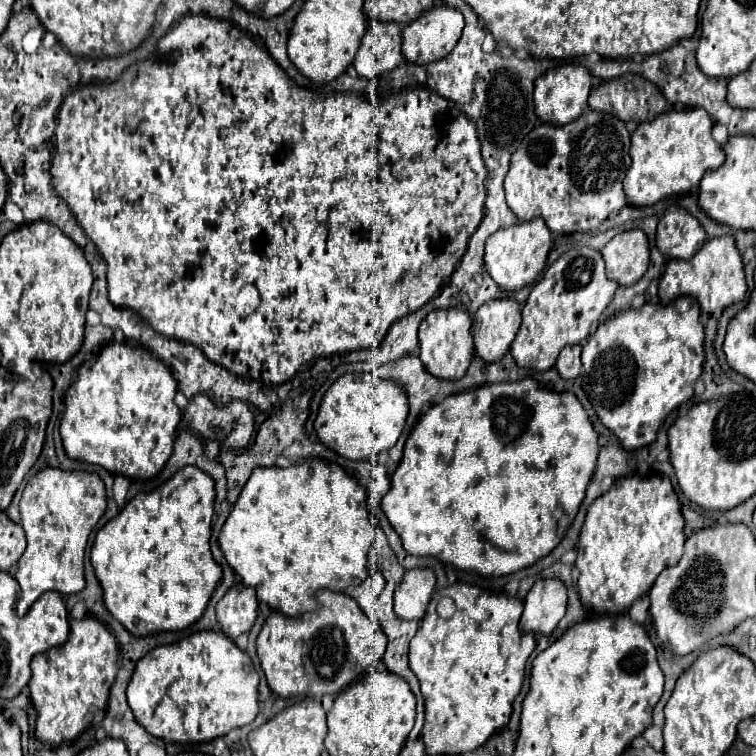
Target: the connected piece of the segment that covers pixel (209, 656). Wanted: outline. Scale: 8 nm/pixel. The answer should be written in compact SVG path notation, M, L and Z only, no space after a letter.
M198 631L198 633L178 641L178 643L156 647L146 657L142 657L142 661L138 661L138 667L134 669L134 675L132 675L130 685L128 685L128 705L130 705L136 721L154 737L164 739L164 741L172 741L172 743L204 743L204 741L212 741L216 737L230 733L236 727L244 727L250 721L254 721L254 717L258 715L258 673L252 665L252 659L244 651L240 651L236 647L236 643L232 639L228 639L224 633L220 633L220 631Z

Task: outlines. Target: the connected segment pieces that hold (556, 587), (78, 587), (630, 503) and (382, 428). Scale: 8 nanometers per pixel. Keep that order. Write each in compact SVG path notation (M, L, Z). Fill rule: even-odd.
M540 579L524 599L522 633L550 635L566 613L566 587L560 579Z
M46 467L28 481L20 501L20 523L26 533L28 547L18 561L14 575L22 589L18 601L20 617L24 617L30 605L46 591L56 591L66 597L84 589L84 551L88 535L104 511L106 489L104 481L96 473Z
M652 475L652 477L620 477L614 481L610 491L600 495L588 509L586 521L576 545L578 559L578 593L582 605L600 613L620 615L626 613L628 607L646 595L656 577L670 565L678 563L684 555L684 519L680 511L678 495L666 475Z
M346 373L324 393L314 429L322 445L346 459L362 461L394 447L406 425L406 417L406 393L398 383L378 379L374 373Z

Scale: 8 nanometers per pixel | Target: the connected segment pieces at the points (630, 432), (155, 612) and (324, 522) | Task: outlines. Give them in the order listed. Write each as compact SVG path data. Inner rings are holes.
M678 297L678 301L672 301L670 305L660 305L660 303L644 303L640 309L626 309L626 311L620 311L616 315L612 315L608 321L604 321L596 333L592 333L582 349L582 367L584 367L584 373L582 373L582 389L588 397L588 401L592 403L596 415L598 415L598 421L608 427L616 437L618 441L622 443L624 449L628 451L634 451L634 449L640 449L640 447L646 447L650 443L656 441L656 433L658 433L658 427L660 423L684 401L688 401L692 395L694 395L694 381L700 377L702 373L702 365L704 365L704 327L700 325L700 309L698 309L698 303L694 301L694 297Z
M184 467L172 479L150 493L136 495L126 507L108 521L94 539L90 559L104 591L104 605L134 637L158 631L182 631L198 621L212 597L222 569L210 553L210 521L214 515L214 481L198 467Z
M310 459L290 467L254 469L218 535L220 549L228 565L242 577L242 583L254 587L260 601L288 617L306 613L320 589L344 591L350 585L360 585L366 579L372 541L374 525L368 515L366 489L340 465L322 459Z

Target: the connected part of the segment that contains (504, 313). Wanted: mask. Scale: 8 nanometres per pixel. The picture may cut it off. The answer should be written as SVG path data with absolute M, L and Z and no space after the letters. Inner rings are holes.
M514 299L486 301L474 313L474 347L476 353L492 363L500 361L510 349L520 327L520 307Z

